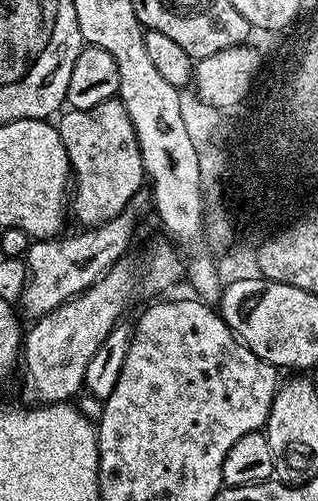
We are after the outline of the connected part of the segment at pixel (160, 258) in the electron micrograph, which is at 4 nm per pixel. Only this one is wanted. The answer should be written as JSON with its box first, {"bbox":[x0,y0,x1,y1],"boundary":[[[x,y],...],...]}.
{"bbox":[21,240,185,407],"boundary":[[[170,240],[155,241],[151,245],[151,251],[144,257],[143,262],[138,265],[130,259],[119,260],[111,270],[91,287],[73,298],[69,298],[63,305],[51,310],[43,317],[34,322],[32,329],[26,330],[23,338],[21,373],[23,369],[23,393],[28,397],[28,402],[42,403],[50,407],[56,403],[67,403],[72,400],[75,392],[83,389],[85,371],[89,368],[89,361],[93,355],[97,355],[97,347],[105,343],[109,331],[124,320],[123,312],[130,307],[131,301],[139,296],[154,298],[163,295],[166,289],[171,289],[185,277],[185,261],[180,250]]]}

